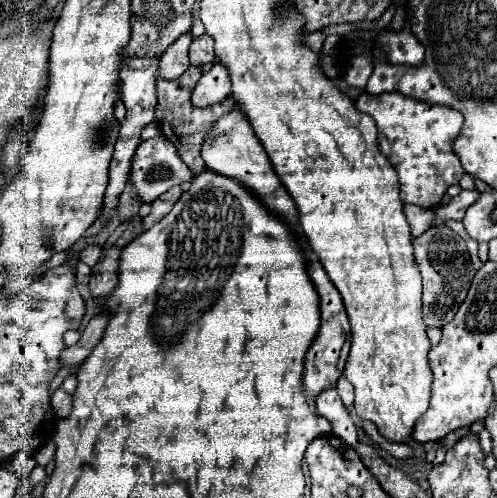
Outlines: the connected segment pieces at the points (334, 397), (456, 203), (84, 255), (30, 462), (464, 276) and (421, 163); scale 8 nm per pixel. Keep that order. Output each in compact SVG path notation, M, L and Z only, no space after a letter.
M326 390L316 398L316 412L324 416L332 424L332 434L338 436L344 444L356 448L360 444L358 428L350 416L350 412L340 402L336 390Z
M462 190L456 198L452 198L448 202L448 206L440 206L436 210L436 218L438 220L448 220L448 218L454 218L454 220L462 220L468 206L474 204L476 200L480 198L480 192L478 190Z
M90 244L84 250L80 250L80 262L84 262L90 268L98 262L98 258L100 258L100 246L96 244Z
M20 452L20 454L16 454L16 456L14 456L14 460L12 460L12 462L8 462L6 466L8 466L10 470L14 470L18 476L26 478L26 476L32 472L32 468L36 466L36 462L34 462L34 458L32 458L30 454Z
M430 228L420 238L414 238L414 258L424 282L424 322L426 326L442 328L456 316L456 310L464 302L476 274L470 264L466 242L450 228Z
M368 92L360 94L356 108L370 114L376 122L378 146L398 174L402 200L424 208L438 206L448 186L458 184L464 176L464 168L452 150L452 144L462 130L462 114L452 108L426 104L414 98L410 100L402 94L372 96Z

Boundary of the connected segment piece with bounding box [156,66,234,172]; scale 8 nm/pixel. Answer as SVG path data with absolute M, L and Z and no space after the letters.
M190 66L180 78L176 80L162 80L158 78L158 106L156 106L156 120L160 124L162 134L178 148L180 158L186 162L186 166L192 172L200 172L204 170L204 160L200 158L200 142L204 140L204 134L208 132L208 126L212 126L212 122L216 122L216 118L220 118L224 112L228 112L228 108L234 108L234 100L232 98L224 98L220 104L208 106L208 108L192 108L190 104L190 94L200 78L200 70Z

